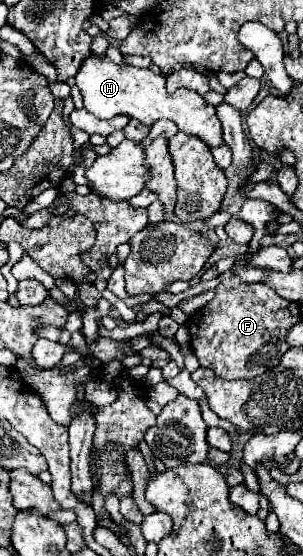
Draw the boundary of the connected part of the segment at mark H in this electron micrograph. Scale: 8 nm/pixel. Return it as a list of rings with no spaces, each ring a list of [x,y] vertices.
[[[91,54],[91,58],[87,58],[83,66],[79,66],[75,74],[75,84],[83,94],[85,108],[97,118],[113,118],[117,114],[127,114],[147,126],[155,124],[159,118],[169,118],[179,126],[181,132],[203,138],[203,142],[207,142],[207,146],[211,148],[223,144],[221,122],[217,120],[215,106],[209,106],[203,96],[191,90],[177,90],[169,94],[165,90],[165,76],[155,74],[149,68],[135,68],[129,64],[119,66],[107,56]]]

